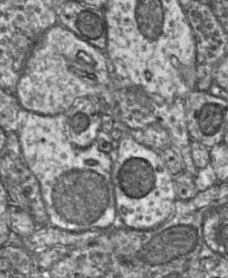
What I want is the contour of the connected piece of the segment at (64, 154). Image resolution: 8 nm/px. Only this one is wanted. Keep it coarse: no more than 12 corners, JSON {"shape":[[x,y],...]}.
{"shape":[[23,108],[16,133],[48,223],[118,219],[114,162],[67,137],[66,113]]}

